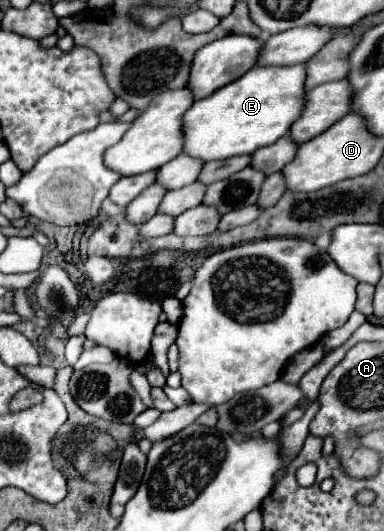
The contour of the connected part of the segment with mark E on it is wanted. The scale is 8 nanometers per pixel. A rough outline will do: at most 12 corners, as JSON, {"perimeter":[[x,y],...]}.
{"perimeter":[[304,64],[254,66],[182,116],[202,162],[286,136]]}

